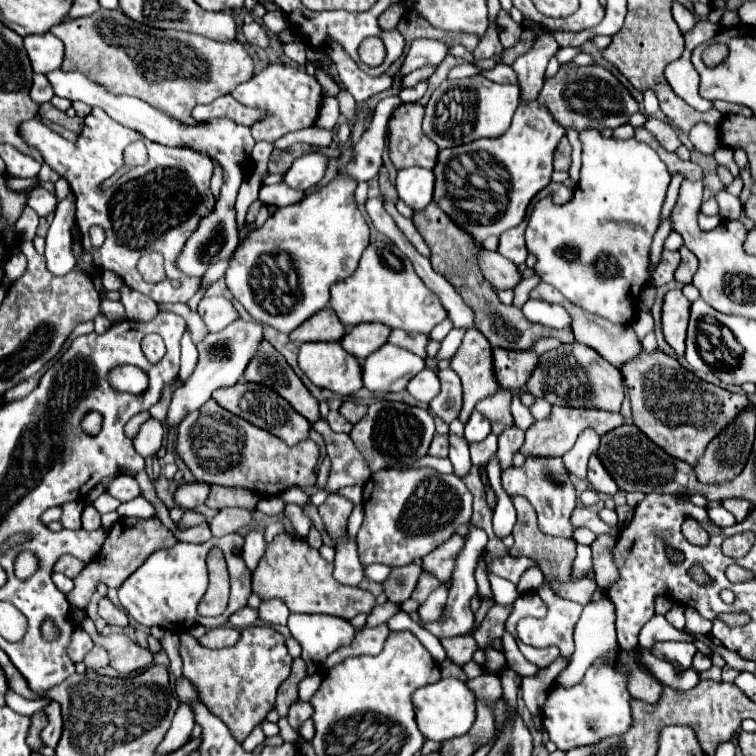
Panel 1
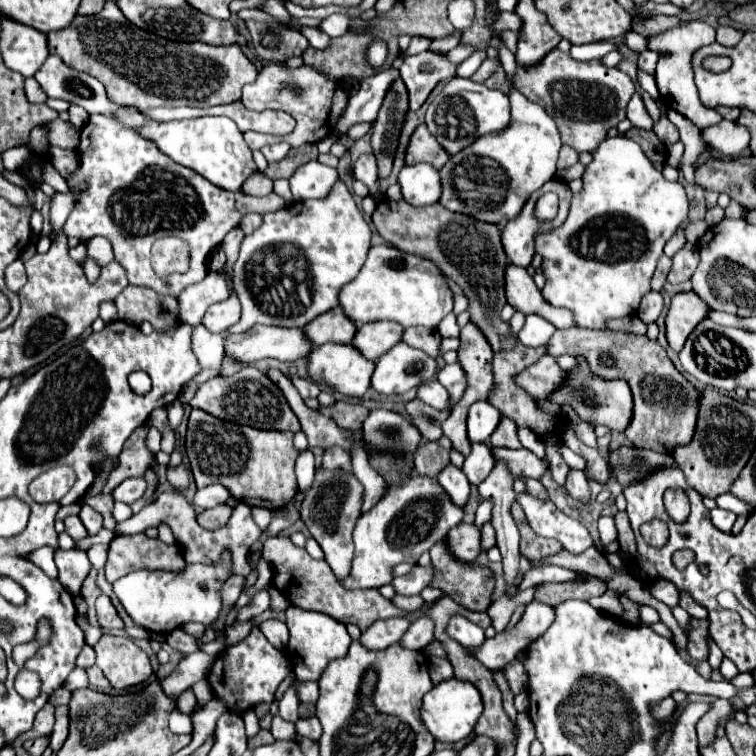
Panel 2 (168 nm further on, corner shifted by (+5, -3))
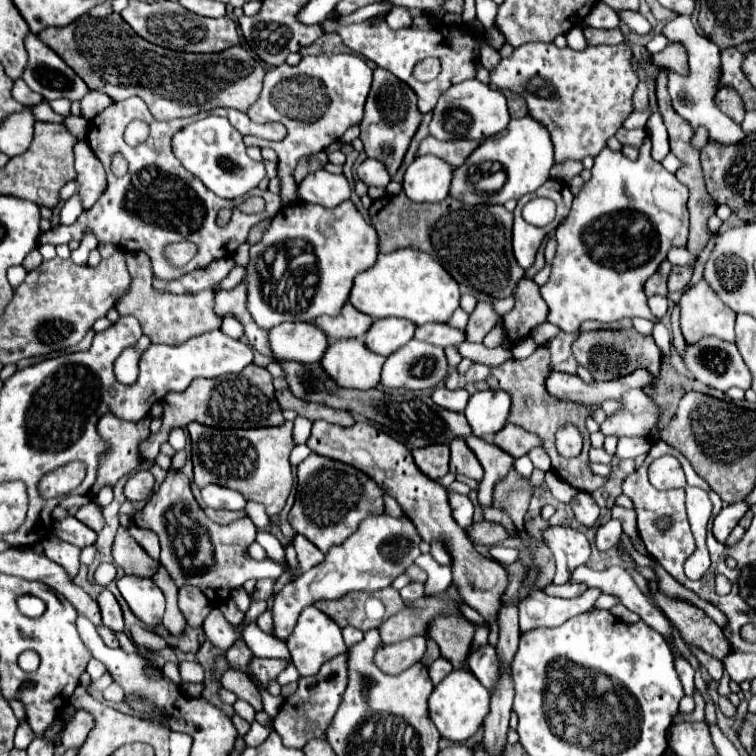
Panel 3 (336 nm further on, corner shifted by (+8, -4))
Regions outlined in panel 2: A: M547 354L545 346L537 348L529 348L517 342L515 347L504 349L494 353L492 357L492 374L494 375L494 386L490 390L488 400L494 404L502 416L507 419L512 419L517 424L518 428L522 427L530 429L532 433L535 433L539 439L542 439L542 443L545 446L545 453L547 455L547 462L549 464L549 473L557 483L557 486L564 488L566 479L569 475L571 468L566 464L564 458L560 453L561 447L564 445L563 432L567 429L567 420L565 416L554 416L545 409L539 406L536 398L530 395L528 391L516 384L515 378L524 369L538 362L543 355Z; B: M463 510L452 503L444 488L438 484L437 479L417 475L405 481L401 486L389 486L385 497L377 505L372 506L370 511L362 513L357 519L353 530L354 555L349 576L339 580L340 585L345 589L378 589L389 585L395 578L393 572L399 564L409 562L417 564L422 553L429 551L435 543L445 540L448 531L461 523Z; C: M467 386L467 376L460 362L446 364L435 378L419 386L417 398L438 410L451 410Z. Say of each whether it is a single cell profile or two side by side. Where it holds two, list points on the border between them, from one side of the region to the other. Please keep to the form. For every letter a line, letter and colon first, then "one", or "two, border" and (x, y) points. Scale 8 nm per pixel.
A: one
B: one
C: two, border (434, 378), (447, 390), (449, 398), (453, 403)

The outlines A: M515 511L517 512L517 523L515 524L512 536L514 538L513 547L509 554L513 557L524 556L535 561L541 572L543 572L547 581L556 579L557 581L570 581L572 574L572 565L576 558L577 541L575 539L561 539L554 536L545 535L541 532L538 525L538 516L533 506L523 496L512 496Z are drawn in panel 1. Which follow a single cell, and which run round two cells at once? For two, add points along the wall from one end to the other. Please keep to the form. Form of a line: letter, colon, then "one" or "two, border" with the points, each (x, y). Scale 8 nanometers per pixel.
A: one

